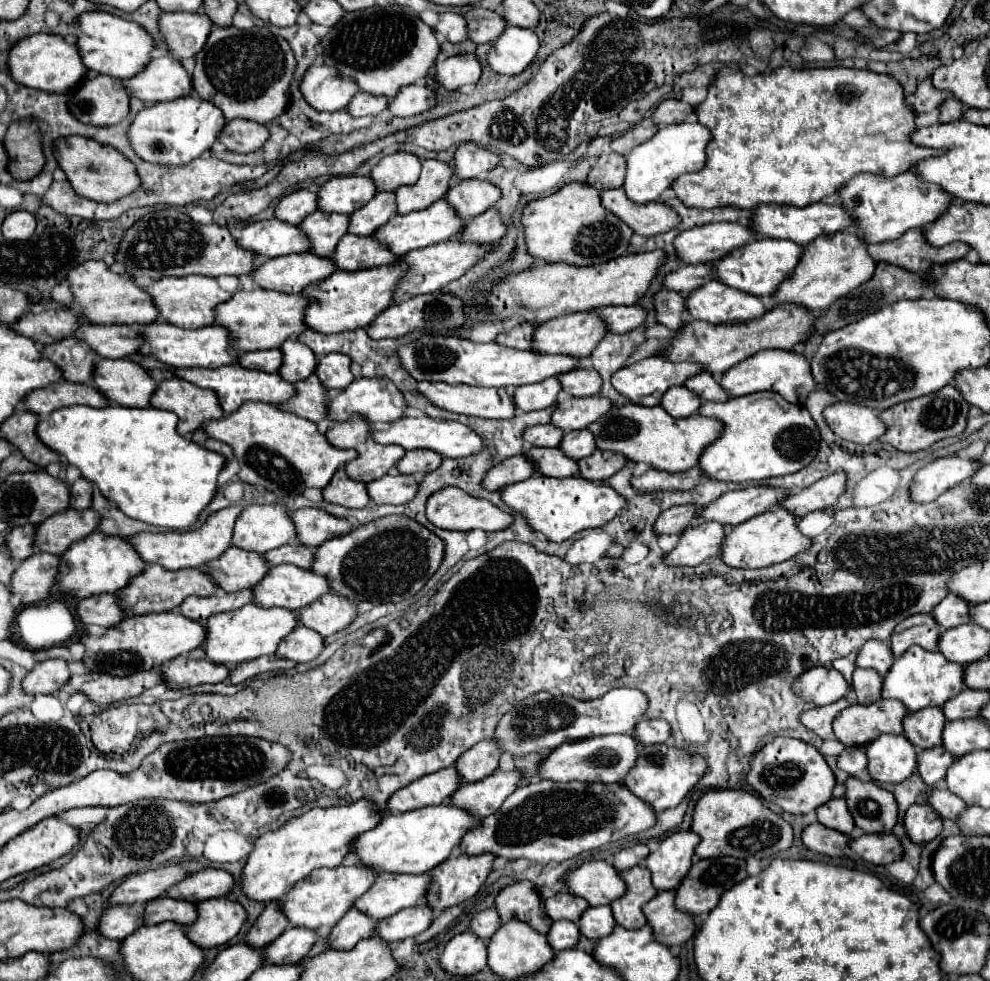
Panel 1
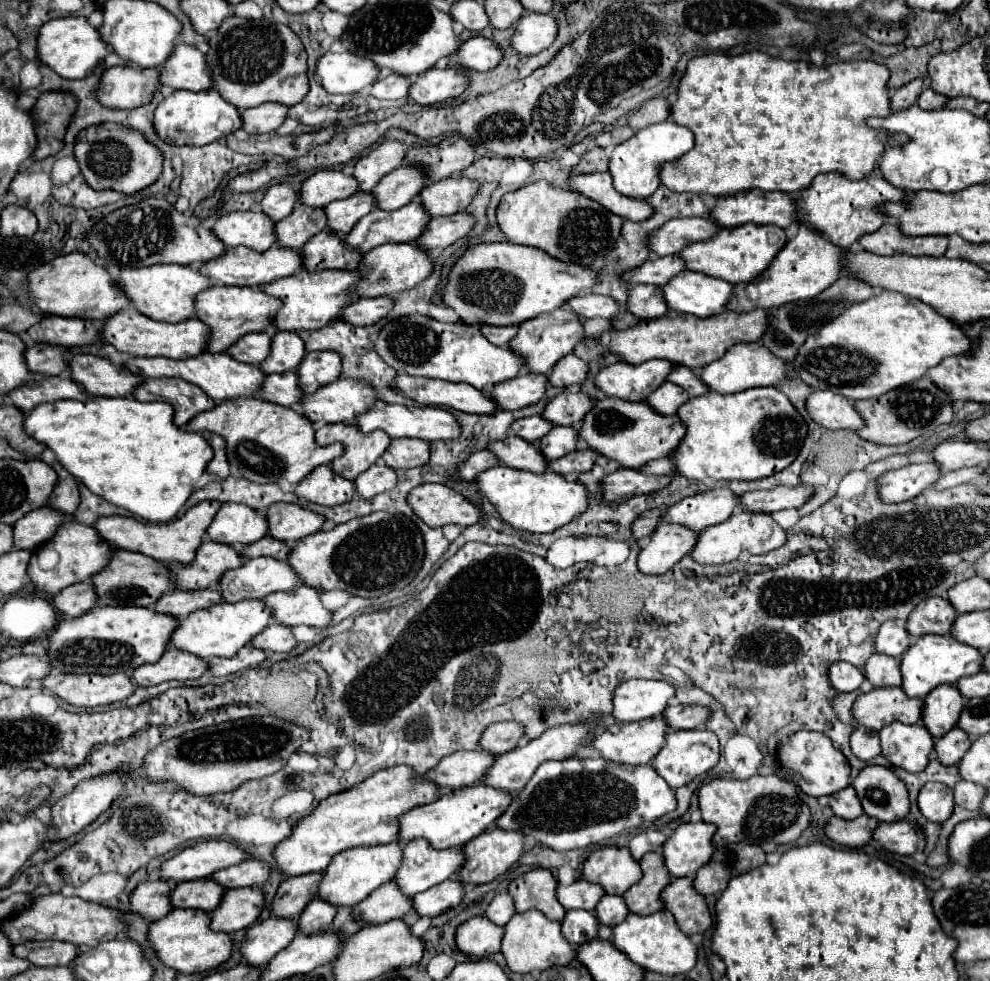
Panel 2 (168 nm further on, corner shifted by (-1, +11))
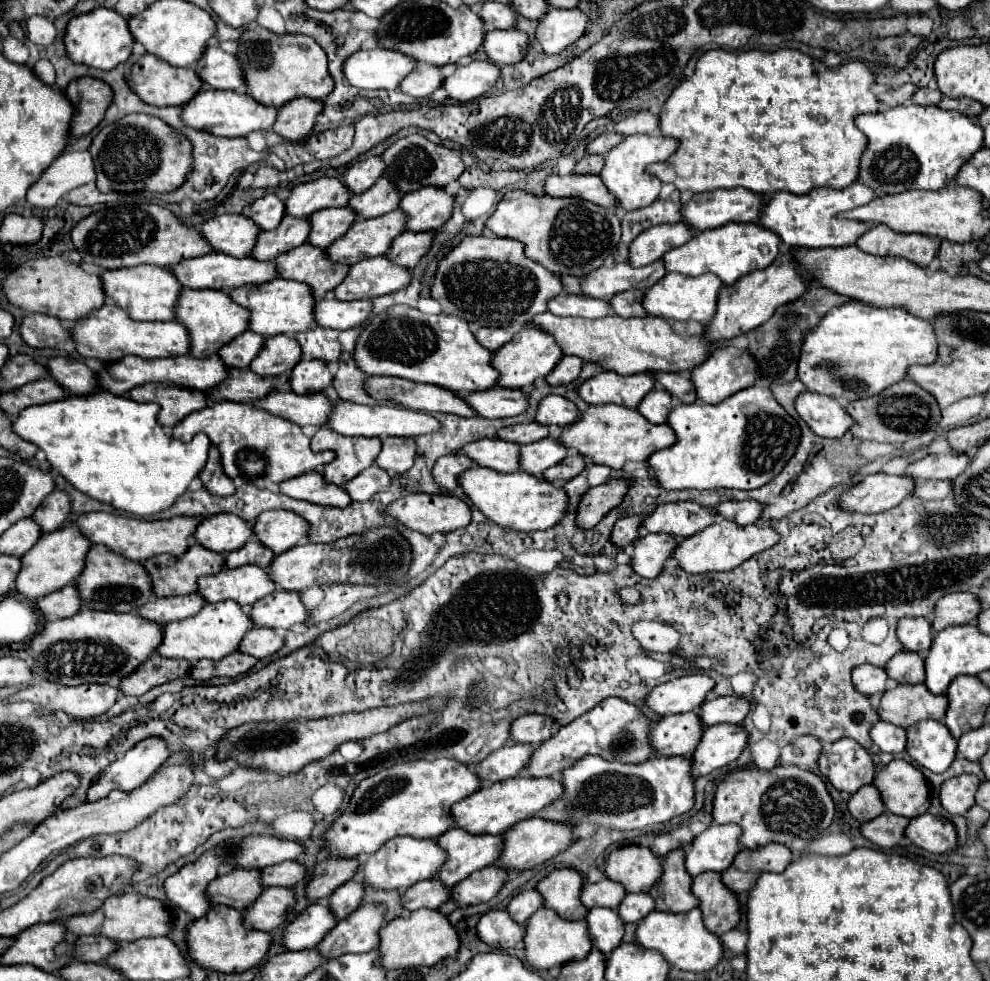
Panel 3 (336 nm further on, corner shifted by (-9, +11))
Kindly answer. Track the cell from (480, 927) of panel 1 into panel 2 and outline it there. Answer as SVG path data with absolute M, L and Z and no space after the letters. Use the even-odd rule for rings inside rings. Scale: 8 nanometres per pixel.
M507 892L497 894L487 908L487 918L497 926L505 926L513 916L515 916L515 902L511 900L511 894Z

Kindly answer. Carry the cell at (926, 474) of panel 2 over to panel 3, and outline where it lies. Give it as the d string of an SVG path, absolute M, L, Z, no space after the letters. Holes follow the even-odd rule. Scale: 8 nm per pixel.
M873 474L863 482L847 490L843 498L843 508L851 512L885 512L895 508L903 498L911 496L915 490L915 480L911 476L893 474Z

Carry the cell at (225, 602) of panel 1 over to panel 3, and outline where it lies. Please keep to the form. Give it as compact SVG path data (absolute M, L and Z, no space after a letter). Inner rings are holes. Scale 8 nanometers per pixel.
M199 594L187 596L167 596L149 600L143 608L139 608L139 616L147 620L155 620L159 624L169 624L175 620L183 620L187 616L195 616L205 606L205 600Z

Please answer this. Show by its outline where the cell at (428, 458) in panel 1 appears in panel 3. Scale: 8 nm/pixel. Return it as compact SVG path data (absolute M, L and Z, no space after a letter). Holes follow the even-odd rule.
M383 438L383 448L375 460L387 472L403 474L415 464L417 444L413 438Z

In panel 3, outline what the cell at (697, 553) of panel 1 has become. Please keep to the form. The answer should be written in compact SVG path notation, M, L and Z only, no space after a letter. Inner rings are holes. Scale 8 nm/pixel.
M645 534L635 540L635 554L631 558L633 570L643 578L657 578L663 572L665 560L675 550L677 540L671 534Z

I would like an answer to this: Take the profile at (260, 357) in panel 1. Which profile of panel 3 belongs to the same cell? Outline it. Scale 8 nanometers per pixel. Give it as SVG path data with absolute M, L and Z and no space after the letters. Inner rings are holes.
M245 330L241 336L231 340L219 350L219 356L227 360L233 368L249 368L249 364L257 358L257 354L263 350L265 338L261 334L255 334L253 330Z

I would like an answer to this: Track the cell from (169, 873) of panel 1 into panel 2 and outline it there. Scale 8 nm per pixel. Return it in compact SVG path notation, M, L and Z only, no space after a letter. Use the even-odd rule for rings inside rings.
M209 840L199 844L201 846L189 846L183 852L175 854L171 860L163 862L157 876L175 882L209 878L221 868L229 868L253 858L249 852L229 840Z

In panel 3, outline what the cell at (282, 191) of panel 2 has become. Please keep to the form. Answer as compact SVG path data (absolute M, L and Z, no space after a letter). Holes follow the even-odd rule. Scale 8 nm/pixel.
M265 194L251 204L249 214L263 230L273 230L285 216L285 202L277 194Z

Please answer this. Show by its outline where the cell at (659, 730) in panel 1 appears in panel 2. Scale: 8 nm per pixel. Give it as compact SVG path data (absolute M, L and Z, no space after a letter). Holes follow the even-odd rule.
M677 704L677 706L669 706L663 716L669 722L669 726L673 730L695 730L695 728L703 728L705 722L709 720L709 708L701 706L701 704L693 704L693 706L685 706L685 704Z

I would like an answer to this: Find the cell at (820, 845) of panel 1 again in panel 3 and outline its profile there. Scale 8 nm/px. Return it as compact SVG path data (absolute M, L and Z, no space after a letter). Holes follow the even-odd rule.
M885 812L861 826L861 834L873 842L879 848L893 848L903 838L905 826L909 820L905 816L895 816L891 812Z

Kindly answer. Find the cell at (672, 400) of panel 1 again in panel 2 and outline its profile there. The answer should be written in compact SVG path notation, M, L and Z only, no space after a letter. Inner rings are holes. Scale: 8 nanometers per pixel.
M663 382L663 384L647 398L647 404L649 404L655 412L659 412L659 414L671 416L671 414L677 412L677 408L679 408L683 402L687 402L687 398L689 398L689 394L687 394L683 388L671 384L671 382Z

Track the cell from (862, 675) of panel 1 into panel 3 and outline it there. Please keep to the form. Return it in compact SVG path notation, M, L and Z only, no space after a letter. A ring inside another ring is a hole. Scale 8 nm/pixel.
M899 652L885 666L885 672L897 684L921 684L923 682L923 658L915 652Z

